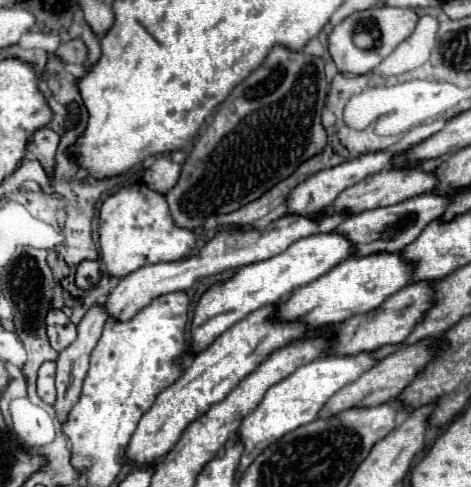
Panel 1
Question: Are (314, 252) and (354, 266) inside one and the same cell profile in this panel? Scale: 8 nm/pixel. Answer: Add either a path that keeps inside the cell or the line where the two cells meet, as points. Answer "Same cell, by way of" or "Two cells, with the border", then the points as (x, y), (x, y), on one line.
Two cells, with the border (278, 303), (288, 299), (293, 291), (313, 283), (319, 277), (326, 275), (333, 267), (342, 263), (351, 255), (356, 254)

